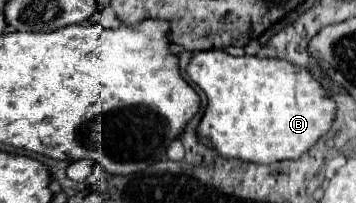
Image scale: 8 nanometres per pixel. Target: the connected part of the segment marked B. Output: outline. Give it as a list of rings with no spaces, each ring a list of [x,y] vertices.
[[[207,50],[197,52],[191,58],[187,76],[207,96],[207,108],[197,126],[197,136],[203,138],[223,158],[237,158],[255,164],[297,160],[331,128],[331,122],[335,118],[335,102],[329,100],[323,86],[305,68],[283,62],[279,58],[235,58],[223,50]]]

